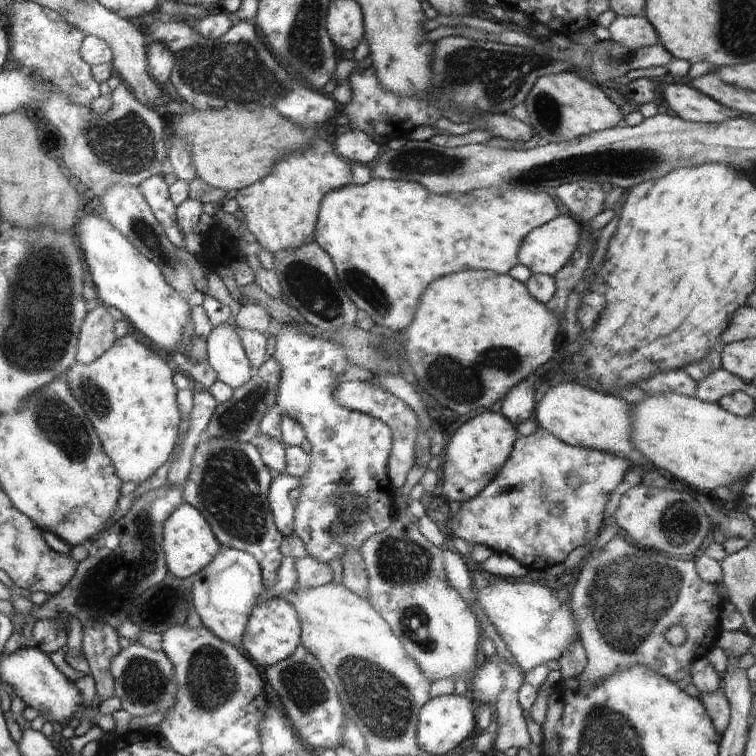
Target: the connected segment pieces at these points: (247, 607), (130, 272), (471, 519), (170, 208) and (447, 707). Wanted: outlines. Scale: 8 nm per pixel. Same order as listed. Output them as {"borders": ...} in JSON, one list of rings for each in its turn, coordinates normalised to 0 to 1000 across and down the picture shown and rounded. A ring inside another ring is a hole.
{"borders":[[[[292,722],[283,741],[254,765],[254,799],[265,813],[269,828],[321,861],[319,849],[331,811],[339,802],[341,788],[351,780],[347,755],[339,738],[327,730]]],[[[116,280],[108,283],[106,294],[103,294],[103,315],[106,315],[106,328],[111,332],[115,356],[122,362],[122,370],[126,376],[130,396],[138,403],[149,405],[159,409],[159,413],[167,418],[167,425],[185,442],[190,442],[204,458],[209,458],[212,463],[220,463],[222,468],[233,464],[243,466],[245,459],[241,458],[241,447],[243,447],[243,431],[249,429],[251,421],[253,406],[249,399],[217,370],[212,354],[204,349],[197,341],[185,336],[173,320],[169,320],[155,302],[151,302],[140,288],[131,282]]],[[[713,563],[701,577],[685,574],[659,630],[636,653],[597,679],[594,698],[599,709],[623,722],[640,720],[685,741],[701,755],[720,754],[745,745],[754,730],[772,726],[792,709],[799,669],[833,616],[825,606],[754,590]],[[759,624],[771,627],[771,632],[762,646],[754,646],[751,630]]],[[[209,231],[190,238],[183,247],[193,267],[198,271],[206,291],[217,303],[222,317],[231,323],[237,331],[243,329],[243,307],[235,296],[233,288],[234,274],[225,265],[222,243],[213,231]]],[[[598,917],[590,921],[574,922],[554,942],[554,954],[550,967],[553,989],[569,997],[590,997],[604,987],[614,987],[622,968],[630,962],[630,931],[620,919]]]]}

